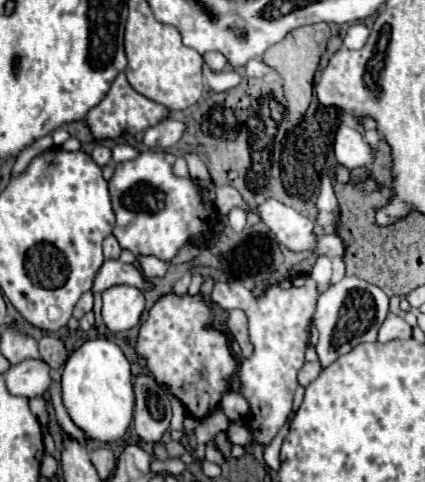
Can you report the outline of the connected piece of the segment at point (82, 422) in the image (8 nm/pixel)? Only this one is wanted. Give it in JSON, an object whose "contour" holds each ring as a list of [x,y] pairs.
{"contour":[[[106,338],[86,340],[72,352],[62,372],[62,400],[72,422],[92,440],[114,442],[122,438],[132,422],[134,388],[132,368],[120,346]]]}

